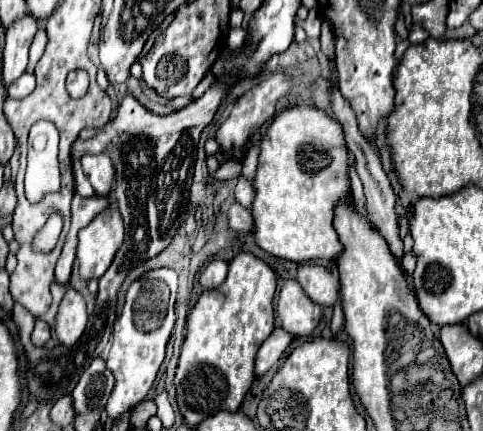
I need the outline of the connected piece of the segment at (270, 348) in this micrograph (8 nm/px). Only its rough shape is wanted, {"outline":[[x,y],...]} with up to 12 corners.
{"outline":[[280,326],[264,340],[256,356],[262,376],[282,358],[292,334]]}

